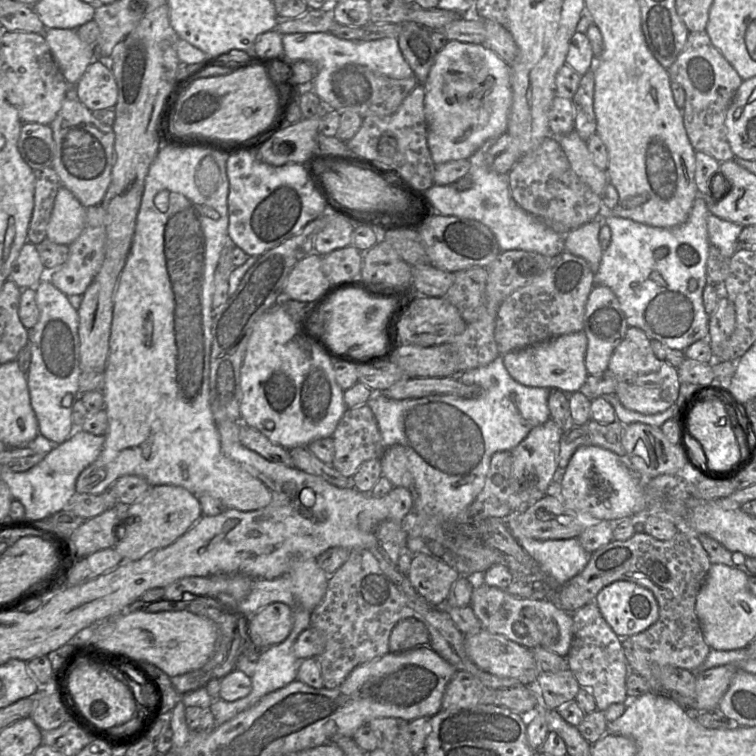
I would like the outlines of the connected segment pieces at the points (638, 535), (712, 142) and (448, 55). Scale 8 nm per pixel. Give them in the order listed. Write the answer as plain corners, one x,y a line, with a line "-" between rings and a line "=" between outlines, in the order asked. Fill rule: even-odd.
635,532
627,540
612,540
594,551
583,571
566,582
558,591
551,592
551,597
548,600
565,612
573,613
593,601
602,588
618,580
630,581
649,589
658,602
659,617
646,630
623,638
621,645
629,670
644,678
652,692
668,695
663,692
663,687
659,682
659,668
670,665
693,672
703,663
711,650
704,640
695,612
696,597
710,566
709,556
697,537
678,532
670,540
661,541
645,532
=
706,31
690,32
683,50
667,69
671,81
678,82
685,91
685,105
682,109
684,127
694,150
706,153
718,162
735,158
727,139
725,119
733,98
743,80
720,51
712,44
=
448,40
445,46
437,51
434,63
423,85
427,145
435,165
451,160
469,160
486,140
496,139
507,132
512,104
510,68
496,53
483,44

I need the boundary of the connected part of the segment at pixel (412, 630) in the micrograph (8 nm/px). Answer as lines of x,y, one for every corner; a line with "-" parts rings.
415,618
399,621
389,636
389,653
400,653
420,646
428,646
430,634
426,626

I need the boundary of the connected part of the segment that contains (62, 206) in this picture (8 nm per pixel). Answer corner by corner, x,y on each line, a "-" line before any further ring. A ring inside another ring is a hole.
64,186
58,189
47,239
56,244
69,246
82,233
86,225
86,208

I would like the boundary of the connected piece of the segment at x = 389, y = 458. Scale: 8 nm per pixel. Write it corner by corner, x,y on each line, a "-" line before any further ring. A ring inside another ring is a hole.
396,444
384,449
381,457
381,476
387,478
393,487
405,487
410,490
413,477
408,471
408,460
404,446

